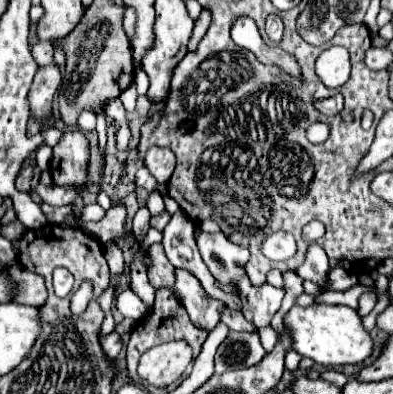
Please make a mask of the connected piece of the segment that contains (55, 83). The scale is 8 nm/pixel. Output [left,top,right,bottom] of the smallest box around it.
[28,64,62,118]

